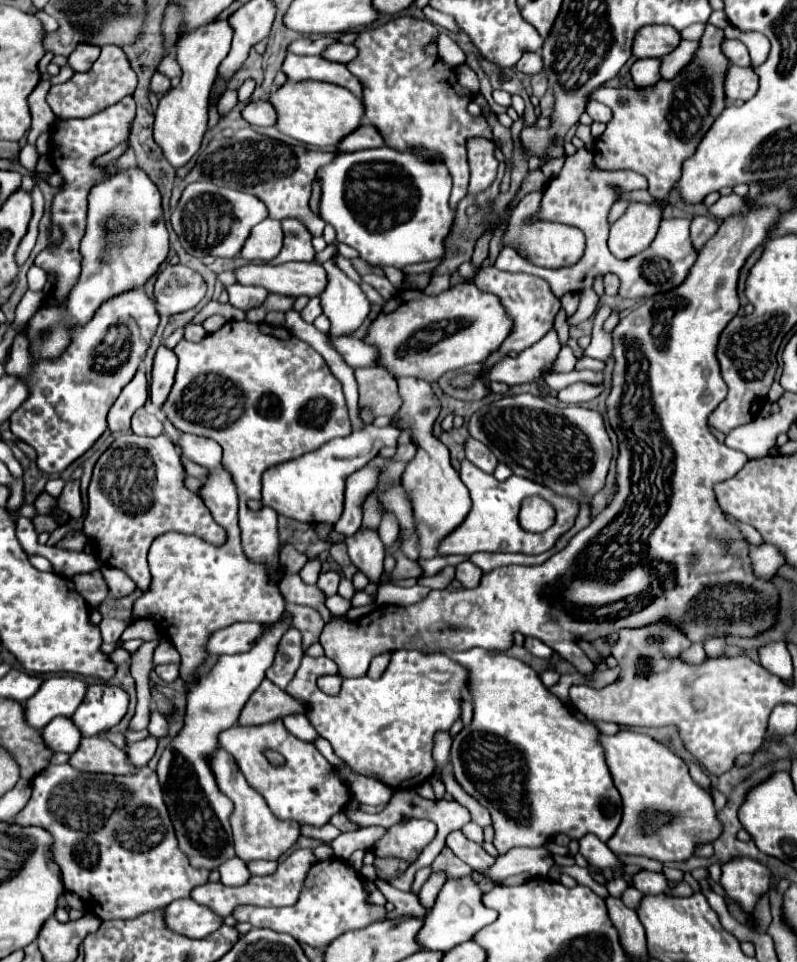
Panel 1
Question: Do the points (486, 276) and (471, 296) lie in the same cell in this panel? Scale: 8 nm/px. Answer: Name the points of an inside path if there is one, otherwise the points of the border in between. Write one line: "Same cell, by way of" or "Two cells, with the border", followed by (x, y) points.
Two cells, with the border (472, 282), (481, 291), (496, 295), (503, 304), (507, 315), (513, 320), (511, 334), (504, 340)

